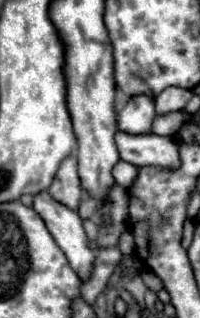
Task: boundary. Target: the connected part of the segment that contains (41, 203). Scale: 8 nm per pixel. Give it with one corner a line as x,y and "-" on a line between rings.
40,191
38,195
34,195
32,209
42,217
50,235
64,251
78,277
86,279
94,265
94,251
88,249
88,237
78,213
62,207
62,203
58,203
56,199
50,199
48,191

